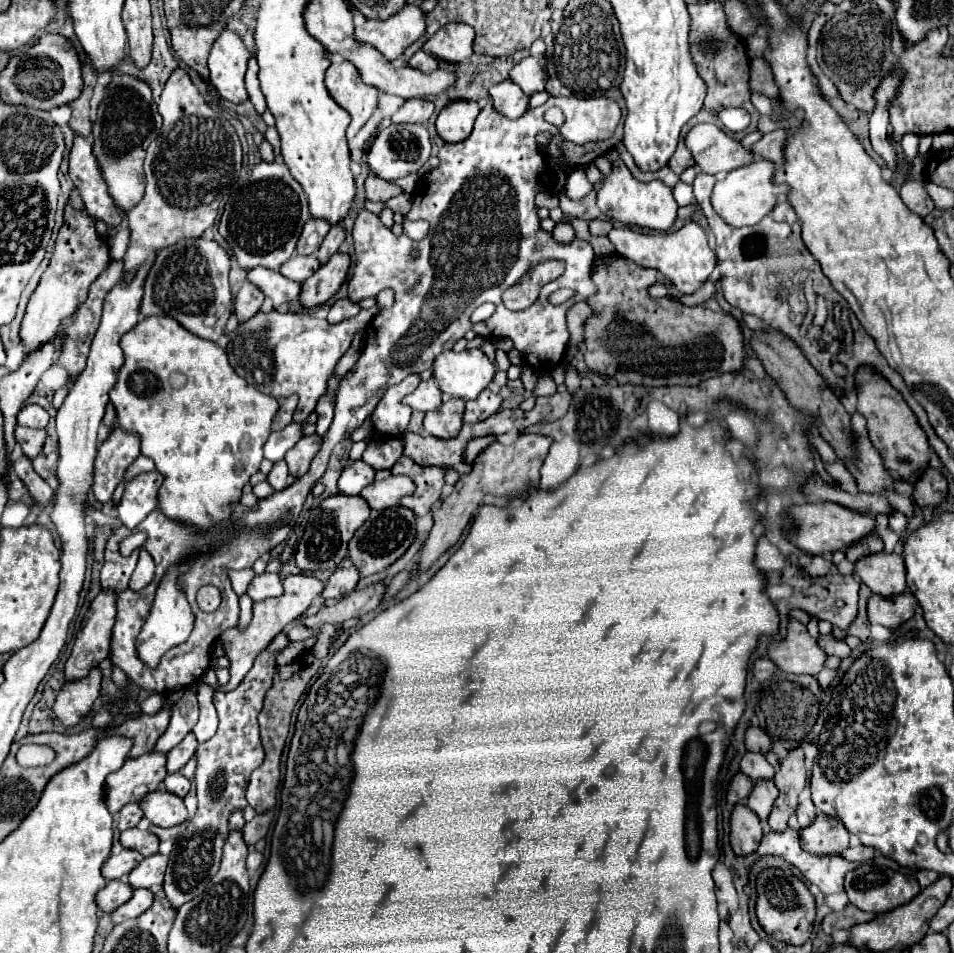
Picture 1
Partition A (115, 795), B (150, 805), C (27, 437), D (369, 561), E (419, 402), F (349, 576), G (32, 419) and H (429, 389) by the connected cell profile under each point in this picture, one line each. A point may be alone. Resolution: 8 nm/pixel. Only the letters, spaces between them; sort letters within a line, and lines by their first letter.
A
B
C
D
E H
F
G

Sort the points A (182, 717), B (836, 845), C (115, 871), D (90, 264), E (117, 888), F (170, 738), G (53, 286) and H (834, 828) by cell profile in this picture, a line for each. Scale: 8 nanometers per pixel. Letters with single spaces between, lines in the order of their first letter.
A F
B H
C
D G
E

